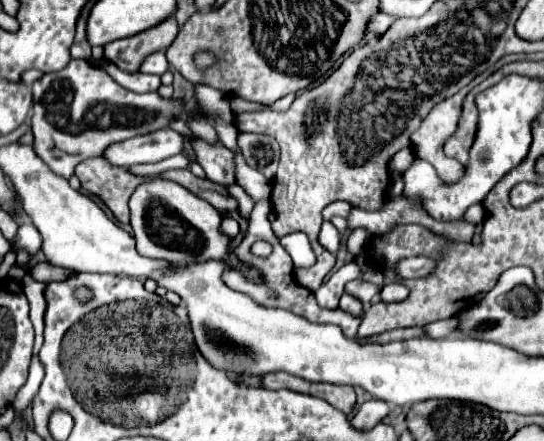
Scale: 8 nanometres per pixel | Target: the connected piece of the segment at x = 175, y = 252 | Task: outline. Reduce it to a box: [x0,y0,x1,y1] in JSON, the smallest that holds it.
[129,179,259,281]

